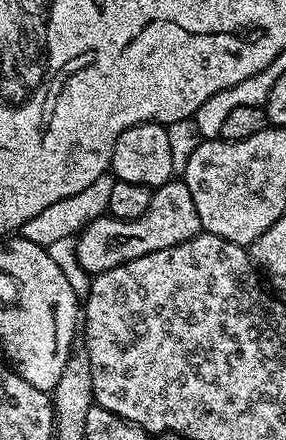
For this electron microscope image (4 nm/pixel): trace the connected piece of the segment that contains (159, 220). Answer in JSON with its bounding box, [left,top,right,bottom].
[76,179,203,275]

